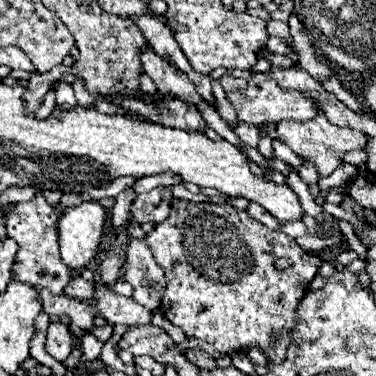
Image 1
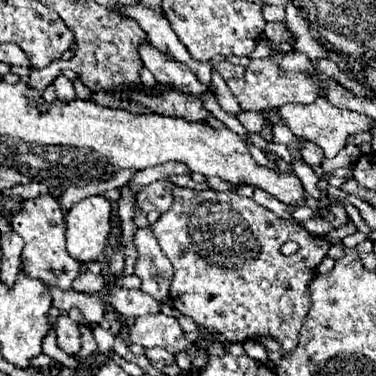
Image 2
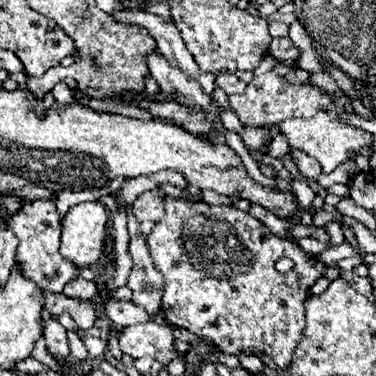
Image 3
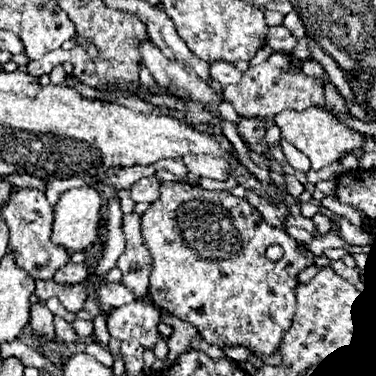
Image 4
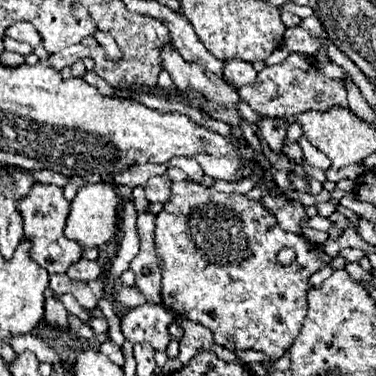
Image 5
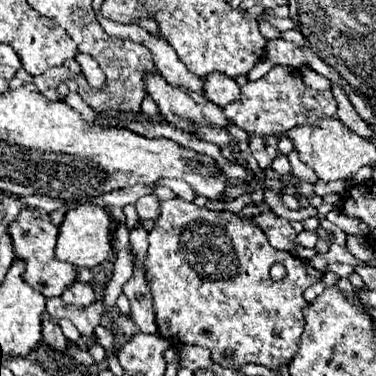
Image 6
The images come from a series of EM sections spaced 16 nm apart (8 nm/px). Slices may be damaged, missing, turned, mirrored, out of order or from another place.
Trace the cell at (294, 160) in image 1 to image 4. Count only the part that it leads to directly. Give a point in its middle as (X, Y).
(272, 137)

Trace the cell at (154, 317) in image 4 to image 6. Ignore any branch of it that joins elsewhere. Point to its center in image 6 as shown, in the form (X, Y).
(145, 355)

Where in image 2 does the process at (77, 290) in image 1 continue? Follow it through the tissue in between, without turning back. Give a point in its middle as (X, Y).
(87, 283)

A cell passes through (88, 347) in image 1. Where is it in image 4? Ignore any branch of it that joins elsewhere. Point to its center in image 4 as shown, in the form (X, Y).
(85, 328)

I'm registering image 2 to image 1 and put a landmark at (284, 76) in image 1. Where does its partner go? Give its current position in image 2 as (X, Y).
(283, 61)

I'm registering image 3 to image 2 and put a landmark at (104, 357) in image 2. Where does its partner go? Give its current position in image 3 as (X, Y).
(92, 365)

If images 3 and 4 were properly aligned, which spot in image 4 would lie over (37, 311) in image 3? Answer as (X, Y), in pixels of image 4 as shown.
(26, 297)

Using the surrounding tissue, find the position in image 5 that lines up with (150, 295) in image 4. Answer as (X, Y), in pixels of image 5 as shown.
(163, 299)

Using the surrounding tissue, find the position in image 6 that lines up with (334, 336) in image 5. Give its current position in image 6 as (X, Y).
(333, 352)

